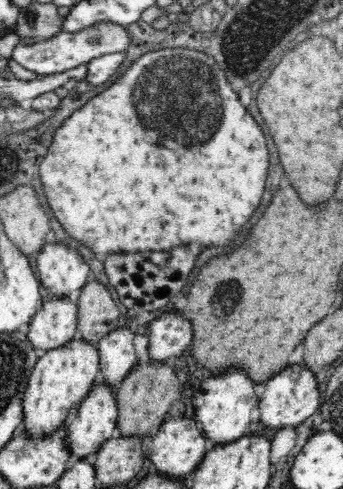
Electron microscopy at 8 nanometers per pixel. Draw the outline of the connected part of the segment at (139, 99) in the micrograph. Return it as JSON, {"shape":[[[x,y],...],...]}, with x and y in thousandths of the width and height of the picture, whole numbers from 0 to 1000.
{"shape":[[[519,94],[519,98],[490,96],[466,102],[443,102],[443,106],[426,106],[426,110],[414,110],[408,119],[397,119],[397,123],[391,123],[391,131],[382,131],[376,139],[367,141],[353,160],[341,162],[318,180],[268,198],[233,223],[216,227],[184,249],[184,256],[163,264],[140,311],[117,335],[117,364],[122,368],[122,380],[128,380],[128,397],[134,399],[134,409],[157,436],[157,444],[169,448],[169,454],[198,476],[198,483],[262,507],[286,530],[309,528],[315,521],[344,521],[347,517],[402,517],[429,513],[496,517],[510,505],[519,505],[519,499],[525,499],[525,505],[548,503],[548,499],[577,499],[577,503],[589,503],[589,507],[618,507],[618,503],[671,503],[671,499],[694,487],[700,470],[711,466],[706,458],[717,458],[717,454],[735,446],[735,438],[746,434],[746,425],[752,425],[752,417],[758,417],[758,409],[764,409],[764,397],[770,397],[770,372],[776,372],[776,356],[781,356],[781,327],[787,327],[787,323],[781,323],[776,286],[770,286],[770,274],[764,274],[758,258],[735,245],[735,237],[729,237],[729,233],[717,233],[723,225],[700,213],[694,192],[676,184],[676,176],[665,172],[665,164],[659,164],[659,160],[653,160],[653,151],[647,151],[647,143],[636,139],[636,131],[630,131],[612,115],[601,115],[601,110],[601,106],[554,102],[536,94]]]}

